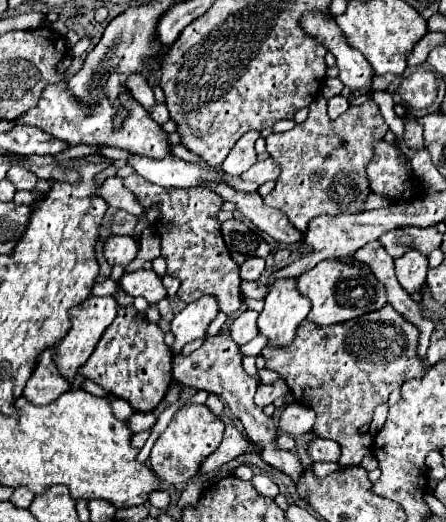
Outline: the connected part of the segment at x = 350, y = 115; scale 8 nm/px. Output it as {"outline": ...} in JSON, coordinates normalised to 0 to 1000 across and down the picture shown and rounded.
{"outline":[[[720,182],[706,186],[706,193],[693,201],[693,209],[697,209],[697,213],[693,213],[693,224],[688,224],[675,239],[661,239],[661,243],[657,243],[652,251],[643,251],[643,255],[608,255],[608,259],[599,262],[599,289],[603,289],[603,297],[612,301],[612,308],[621,308],[621,312],[630,316],[630,339],[621,343],[617,362],[594,377],[594,389],[599,389],[603,397],[617,397],[617,400],[635,404],[635,408],[648,416],[648,423],[652,423],[675,446],[688,443],[688,427],[693,427],[702,416],[711,416],[711,412],[724,412],[724,408],[733,408],[733,412],[760,412],[760,408],[805,408],[805,404],[809,404],[814,385],[818,385],[818,377],[827,374],[827,354],[823,354],[818,320],[823,320],[827,308],[836,305],[836,270],[859,266],[863,251],[872,247],[868,236],[859,232],[854,216],[850,216],[850,205],[845,205],[836,193],[818,193],[818,197],[809,197],[809,201],[787,201],[760,228],[738,228],[738,220],[733,220],[733,190],[720,186]]]}

